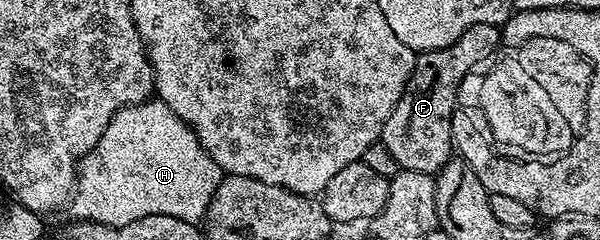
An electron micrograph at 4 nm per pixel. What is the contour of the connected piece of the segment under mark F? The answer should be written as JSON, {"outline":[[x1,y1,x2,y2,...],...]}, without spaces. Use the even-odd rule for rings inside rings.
{"outline":[[478,23,461,33,453,45,416,54,413,73,393,113,389,113,381,136,385,149,389,149,399,168,434,176,452,158,451,114,457,109,455,98,459,95,459,86,463,78,482,59,489,58,491,50,500,43,501,31,496,24]]}

